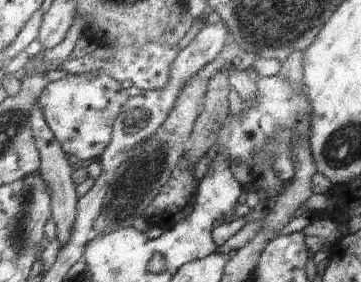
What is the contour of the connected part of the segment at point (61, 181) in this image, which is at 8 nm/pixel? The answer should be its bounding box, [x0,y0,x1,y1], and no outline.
[29,103,78,246]

